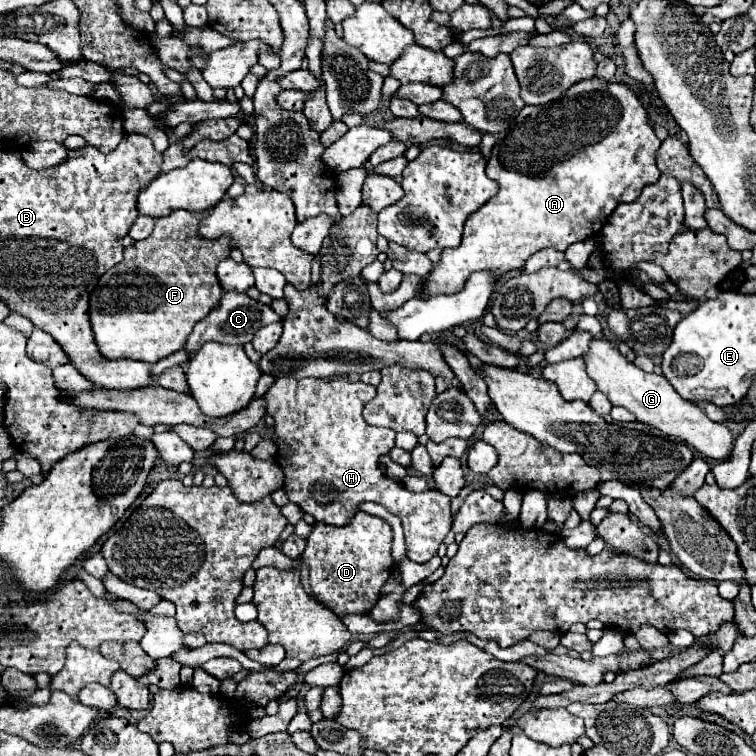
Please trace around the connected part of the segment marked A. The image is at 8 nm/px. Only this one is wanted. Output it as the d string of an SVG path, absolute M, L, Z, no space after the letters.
M590 78L574 84L562 98L550 104L524 106L514 124L496 136L488 160L486 174L498 182L498 194L466 220L462 244L442 252L442 260L434 264L434 270L428 274L422 296L458 292L474 272L492 270L496 276L502 276L510 270L520 270L526 260L542 248L564 252L574 242L598 236L602 222L606 222L606 216L610 216L618 204L634 202L642 188L658 178L658 148L660 140L654 134L648 112L638 96L622 82Z

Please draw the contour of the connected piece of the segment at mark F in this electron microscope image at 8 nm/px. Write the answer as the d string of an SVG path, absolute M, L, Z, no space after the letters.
M176 210L172 216L158 218L154 232L148 238L126 246L124 260L100 278L100 288L96 288L90 296L90 320L96 344L106 358L132 358L154 364L160 358L180 350L186 344L194 324L206 318L210 310L218 308L224 290L216 276L216 266L220 260L230 258L230 236L220 236L216 240L202 238L198 228L206 216L208 212L194 214Z

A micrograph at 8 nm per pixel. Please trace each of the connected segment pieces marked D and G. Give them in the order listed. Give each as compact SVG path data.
M358 512L346 526L316 522L302 558L310 566L310 586L334 614L366 614L376 604L380 588L392 574L392 528L386 520Z
M592 340L588 352L582 356L586 370L590 378L598 384L598 390L608 396L612 406L624 406L630 410L638 422L650 424L652 428L658 428L666 436L680 438L694 446L702 456L712 460L726 460L732 454L732 432L726 428L726 424L712 422L698 406L692 402L686 402L678 392L674 392L672 384L658 374L646 374L634 362L630 362L626 356L622 356L610 340Z

